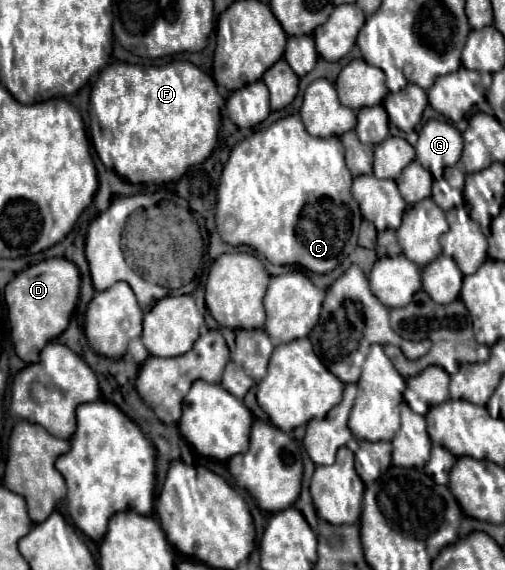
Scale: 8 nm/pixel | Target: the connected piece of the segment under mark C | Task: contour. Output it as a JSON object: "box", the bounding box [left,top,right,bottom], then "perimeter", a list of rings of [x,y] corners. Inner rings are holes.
{"box":[218,115,362,273],"perimeter":[[[288,115],[234,145],[218,183],[218,233],[230,245],[254,247],[272,265],[298,263],[314,273],[330,273],[358,245],[358,227],[362,215],[350,193],[350,185],[352,175],[344,163],[340,139],[312,137],[304,129],[300,115]]]}

